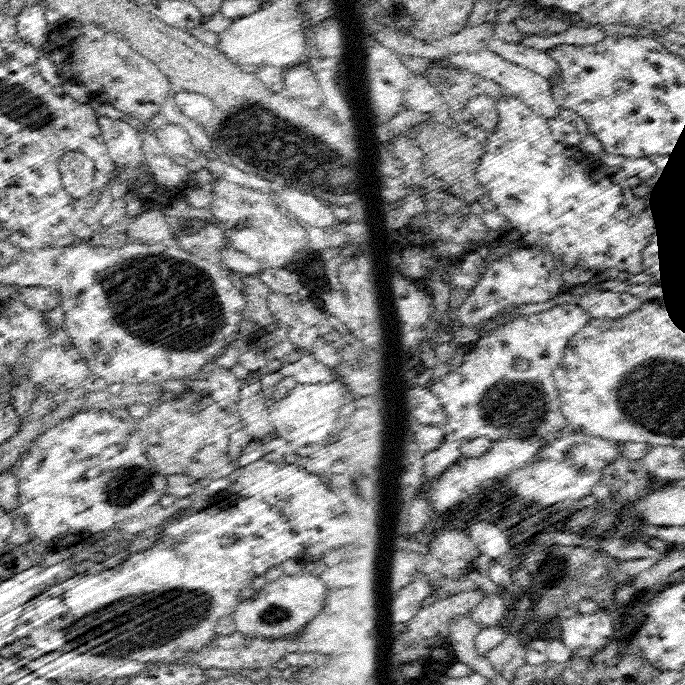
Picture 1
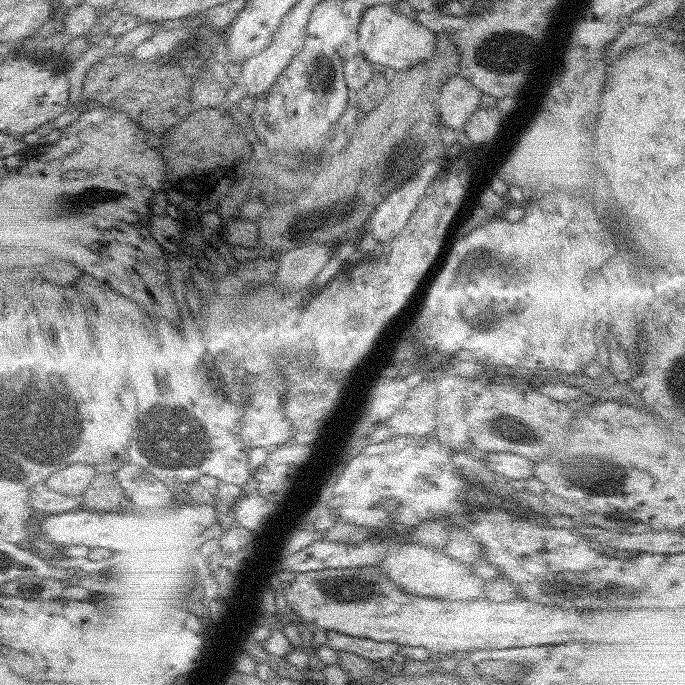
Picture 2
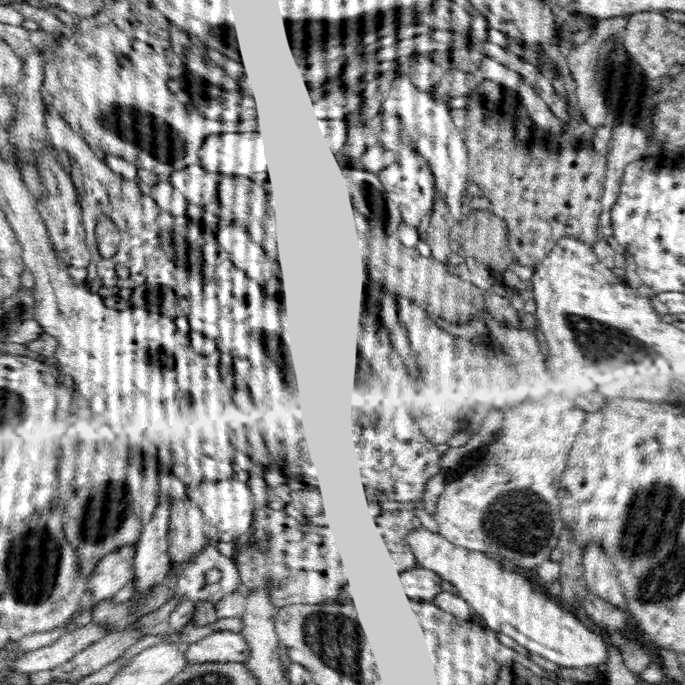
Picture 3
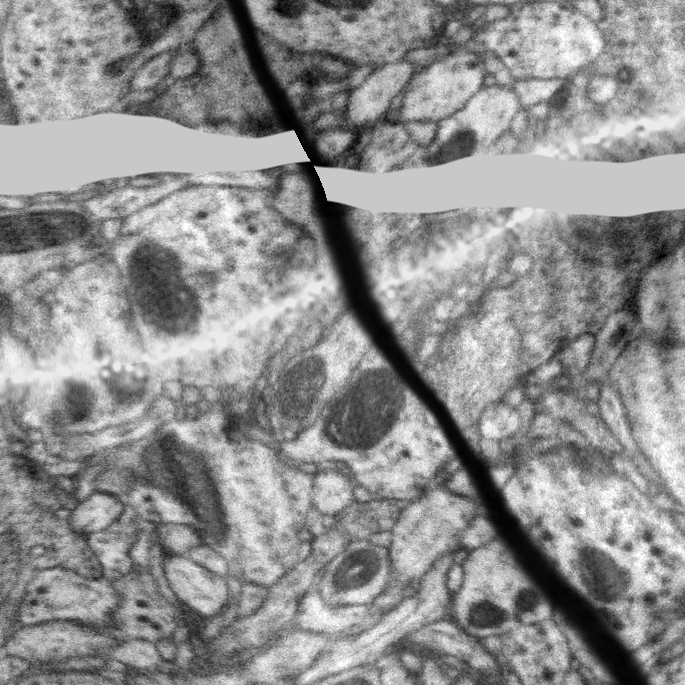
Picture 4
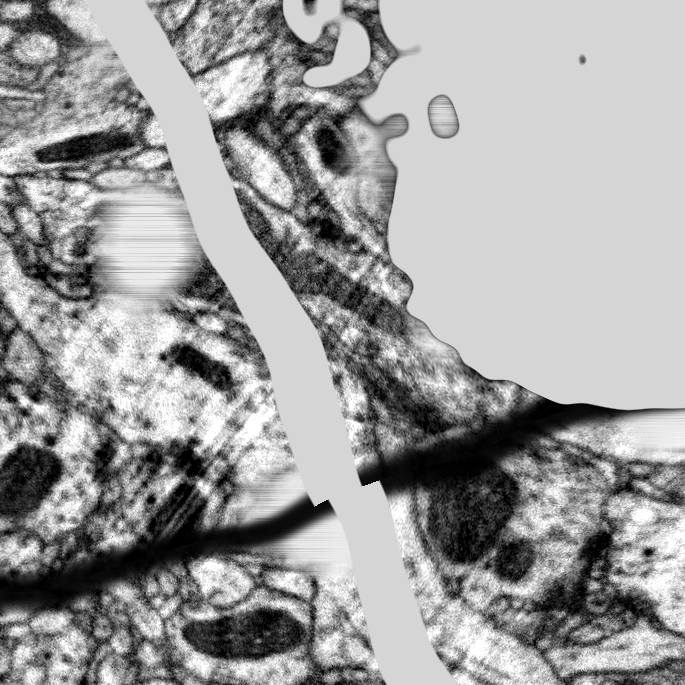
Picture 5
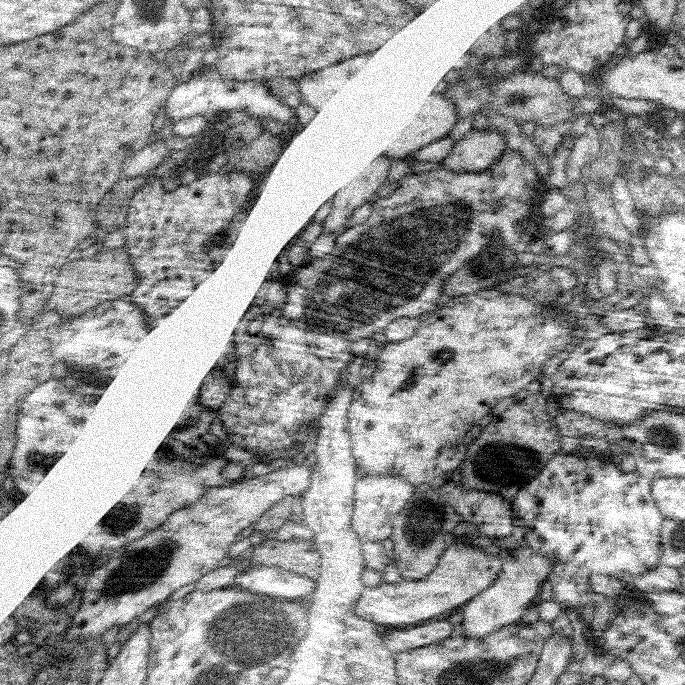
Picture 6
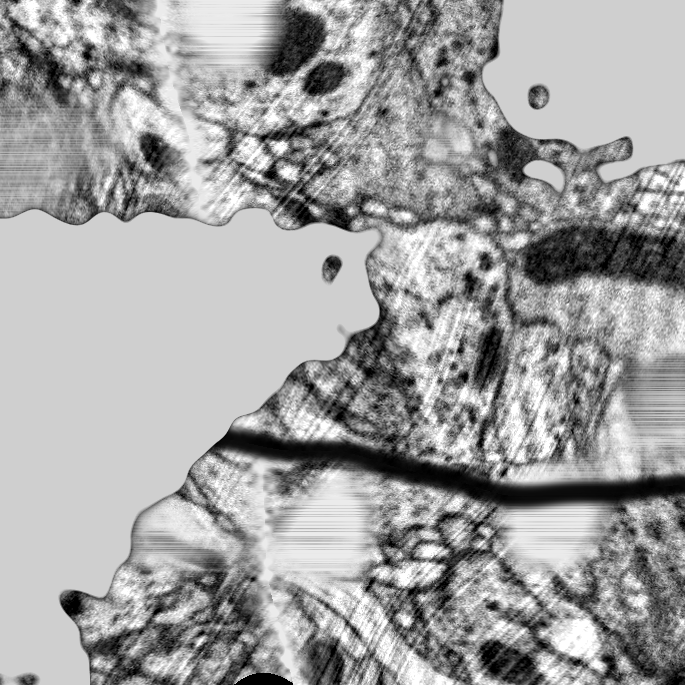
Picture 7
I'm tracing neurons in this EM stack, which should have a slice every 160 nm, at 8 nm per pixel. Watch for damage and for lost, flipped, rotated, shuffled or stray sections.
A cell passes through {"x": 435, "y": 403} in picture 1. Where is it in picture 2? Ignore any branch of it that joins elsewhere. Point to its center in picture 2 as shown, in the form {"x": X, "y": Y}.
{"x": 263, "y": 428}

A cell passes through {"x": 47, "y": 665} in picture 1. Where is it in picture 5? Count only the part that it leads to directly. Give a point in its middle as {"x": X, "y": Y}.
{"x": 270, "y": 643}

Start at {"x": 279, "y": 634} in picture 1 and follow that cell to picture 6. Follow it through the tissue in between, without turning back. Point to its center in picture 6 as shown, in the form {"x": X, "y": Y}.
{"x": 518, "y": 587}

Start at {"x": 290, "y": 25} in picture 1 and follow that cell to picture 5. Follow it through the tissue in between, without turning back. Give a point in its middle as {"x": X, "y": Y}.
{"x": 231, "y": 89}

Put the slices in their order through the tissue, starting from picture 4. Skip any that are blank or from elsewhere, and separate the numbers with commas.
4, 7, 6, 5, 3, 2, 1

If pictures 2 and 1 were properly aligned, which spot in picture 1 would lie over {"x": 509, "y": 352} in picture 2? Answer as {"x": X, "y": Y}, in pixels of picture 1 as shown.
{"x": 171, "y": 368}

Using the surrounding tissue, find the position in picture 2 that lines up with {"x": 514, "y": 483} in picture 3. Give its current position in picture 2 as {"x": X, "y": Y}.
{"x": 179, "y": 402}

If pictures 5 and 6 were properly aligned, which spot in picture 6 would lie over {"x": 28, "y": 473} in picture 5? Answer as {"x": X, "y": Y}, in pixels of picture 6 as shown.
{"x": 636, "y": 393}

